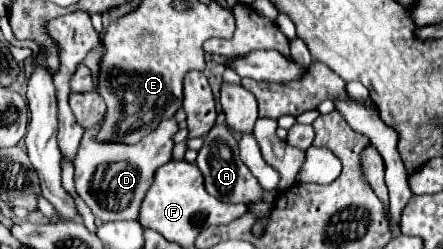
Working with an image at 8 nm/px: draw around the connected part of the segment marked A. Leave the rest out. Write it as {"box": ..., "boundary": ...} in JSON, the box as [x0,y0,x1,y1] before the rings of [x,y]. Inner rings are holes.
{"box":[197,123,275,203],"boundary":[[[215,123],[213,129],[203,137],[203,147],[197,153],[197,167],[201,169],[205,177],[205,189],[209,195],[215,195],[221,201],[227,203],[251,203],[251,201],[265,201],[273,203],[275,201],[275,191],[267,193],[259,187],[247,165],[239,159],[239,149],[237,149],[237,137],[235,133],[225,125],[225,123]]]}

